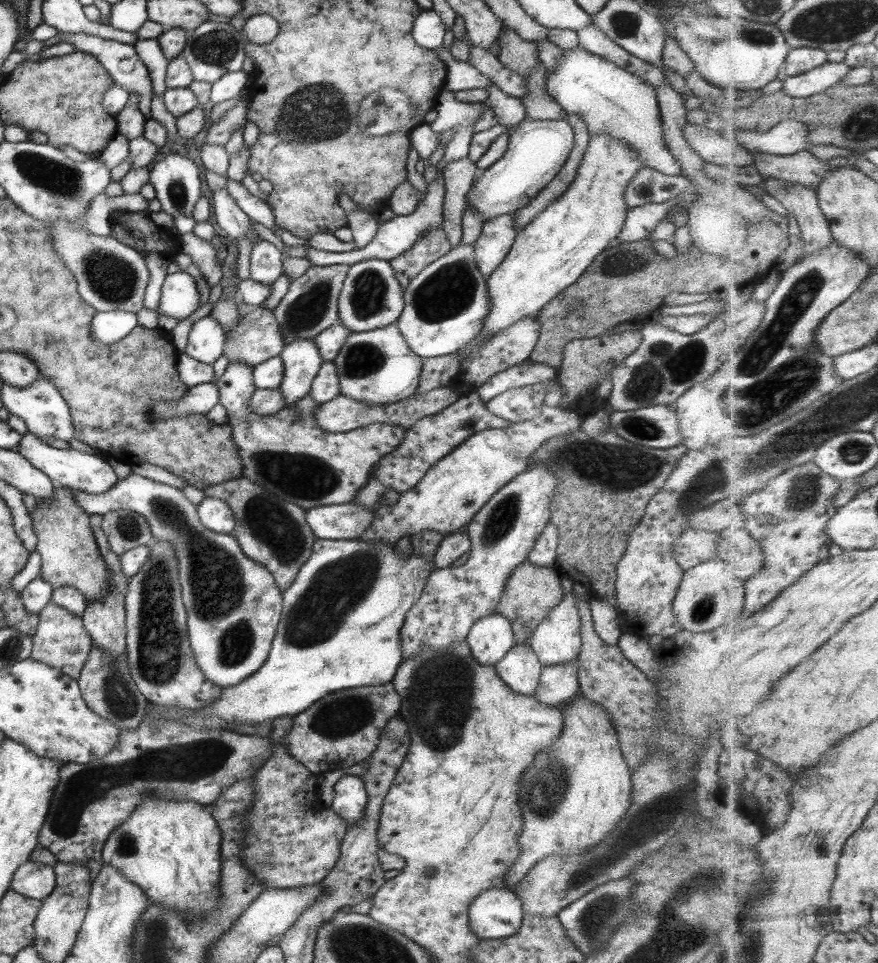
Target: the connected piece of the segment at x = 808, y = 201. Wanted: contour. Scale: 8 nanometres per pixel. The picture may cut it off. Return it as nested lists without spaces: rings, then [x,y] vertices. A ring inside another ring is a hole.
[[[777,177],[756,181],[756,186],[763,194],[777,198],[787,212],[796,216],[805,243],[802,258],[833,244],[832,227],[821,210],[816,191],[804,184],[787,182]]]

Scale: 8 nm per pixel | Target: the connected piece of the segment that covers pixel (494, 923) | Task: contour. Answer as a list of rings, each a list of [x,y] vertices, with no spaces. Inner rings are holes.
[[[509,888],[483,890],[468,908],[470,931],[481,939],[511,936],[521,925],[521,902]]]

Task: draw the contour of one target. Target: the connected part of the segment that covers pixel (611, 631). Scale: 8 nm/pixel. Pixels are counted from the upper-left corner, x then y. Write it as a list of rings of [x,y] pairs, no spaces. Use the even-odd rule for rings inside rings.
[[[593,598],[588,601],[593,630],[608,645],[616,645],[622,630],[616,621],[618,614],[607,602]]]

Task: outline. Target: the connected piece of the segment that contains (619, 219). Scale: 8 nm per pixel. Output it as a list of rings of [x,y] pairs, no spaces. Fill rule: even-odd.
[[[605,133],[591,135],[586,149],[576,168],[576,175],[569,183],[566,191],[555,198],[549,206],[533,217],[528,225],[516,232],[515,240],[501,264],[485,277],[487,294],[490,300],[490,311],[483,323],[480,333],[468,342],[461,350],[455,352],[458,362],[470,355],[476,346],[492,334],[507,328],[522,316],[537,314],[538,310],[569,286],[591,264],[591,261],[608,247],[608,244],[621,232],[625,220],[625,200],[623,195],[628,182],[643,168],[637,153],[624,142],[618,141]]]

